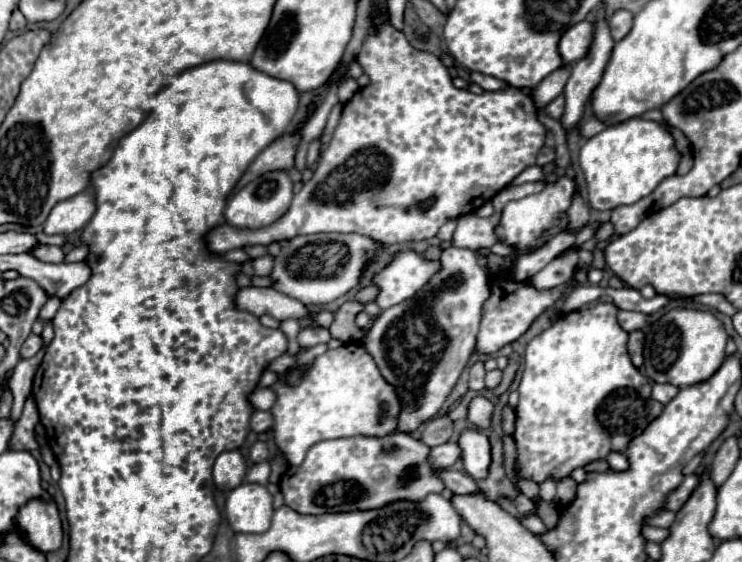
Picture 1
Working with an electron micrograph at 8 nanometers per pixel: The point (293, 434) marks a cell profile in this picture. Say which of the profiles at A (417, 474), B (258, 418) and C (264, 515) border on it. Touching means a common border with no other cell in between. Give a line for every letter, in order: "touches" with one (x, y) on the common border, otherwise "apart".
A: touches (340, 437)
B: touches (273, 420)
C: apart

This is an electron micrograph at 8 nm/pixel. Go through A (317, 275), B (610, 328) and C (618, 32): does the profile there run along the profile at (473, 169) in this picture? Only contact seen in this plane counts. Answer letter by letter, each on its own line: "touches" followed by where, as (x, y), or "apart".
A: touches (335, 232)
B: apart
C: apart

